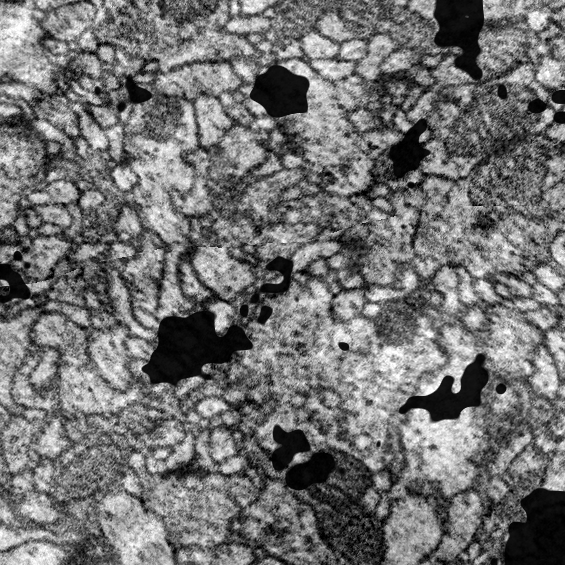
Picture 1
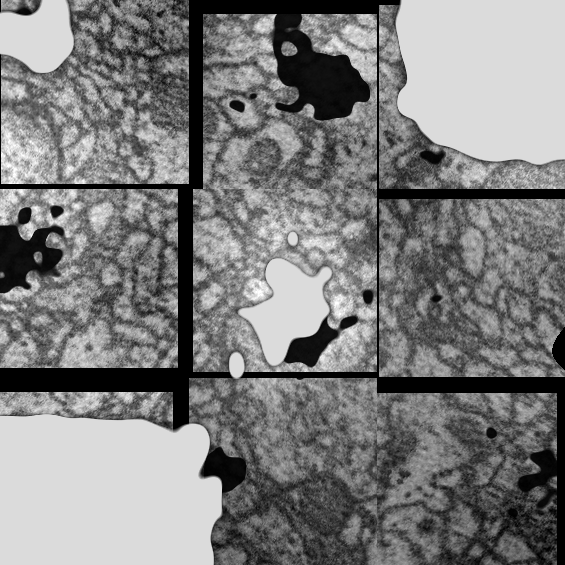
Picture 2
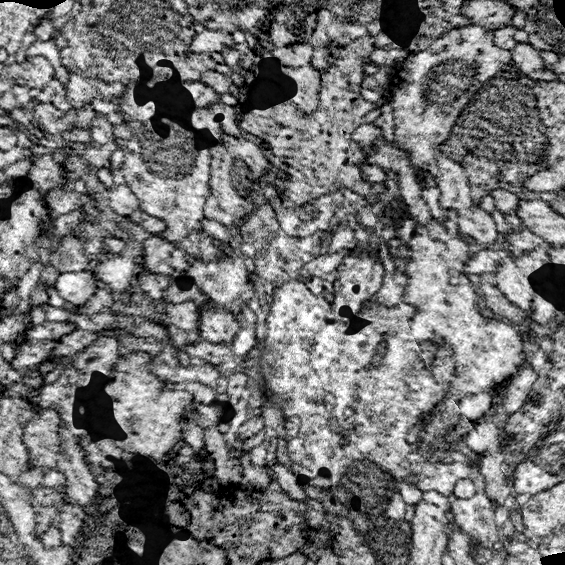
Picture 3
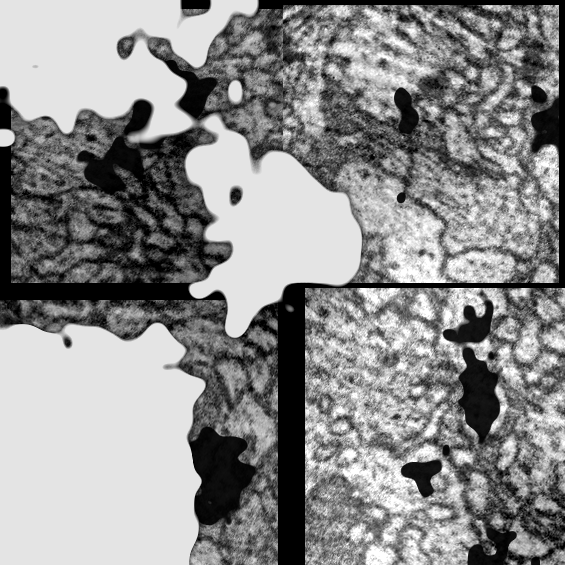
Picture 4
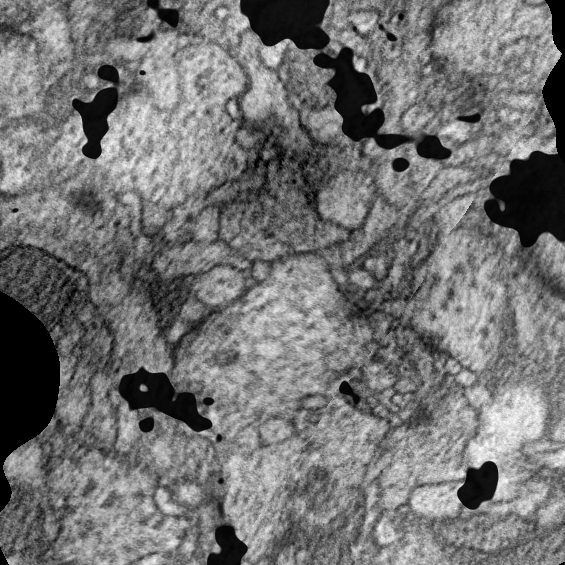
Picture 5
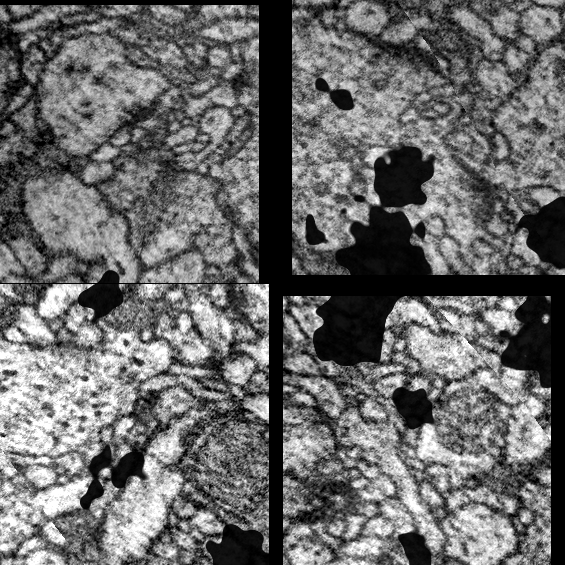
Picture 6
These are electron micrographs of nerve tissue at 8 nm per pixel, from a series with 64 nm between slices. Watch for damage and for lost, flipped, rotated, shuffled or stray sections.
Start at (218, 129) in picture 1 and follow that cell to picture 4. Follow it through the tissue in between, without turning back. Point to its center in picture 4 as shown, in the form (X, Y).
(232, 375)

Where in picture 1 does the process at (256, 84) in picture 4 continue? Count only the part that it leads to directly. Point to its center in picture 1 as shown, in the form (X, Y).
(554, 74)

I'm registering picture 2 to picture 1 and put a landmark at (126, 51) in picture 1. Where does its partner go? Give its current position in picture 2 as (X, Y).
(131, 34)

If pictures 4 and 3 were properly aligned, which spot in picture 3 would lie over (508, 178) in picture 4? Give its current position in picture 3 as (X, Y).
(272, 481)

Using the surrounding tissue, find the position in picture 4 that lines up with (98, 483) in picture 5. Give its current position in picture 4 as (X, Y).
(552, 408)

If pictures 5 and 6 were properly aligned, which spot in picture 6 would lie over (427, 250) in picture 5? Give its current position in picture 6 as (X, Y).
(137, 61)

